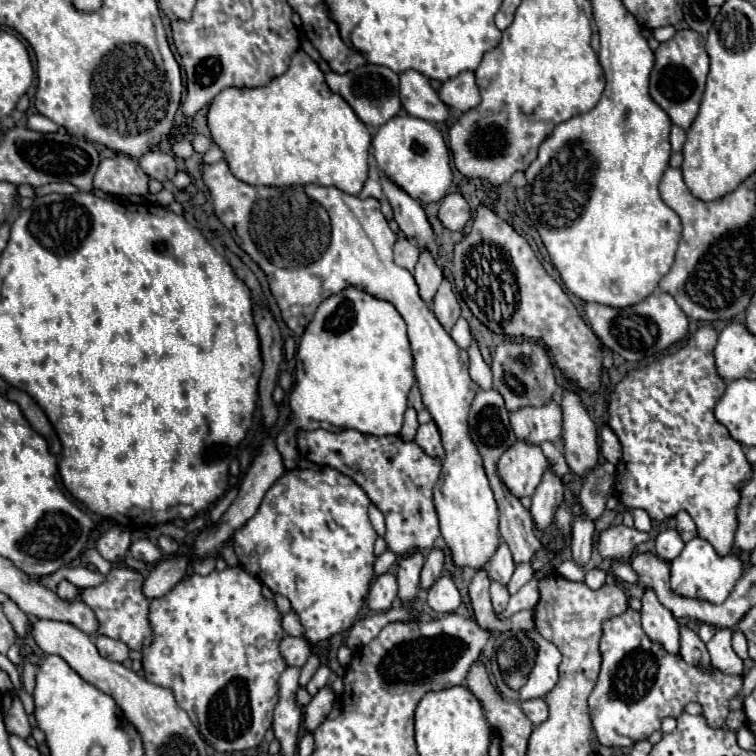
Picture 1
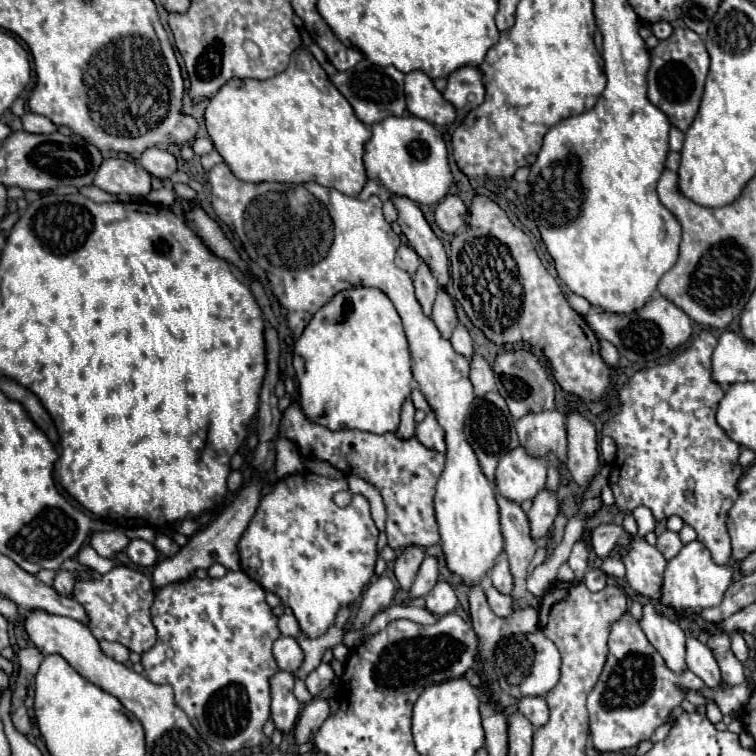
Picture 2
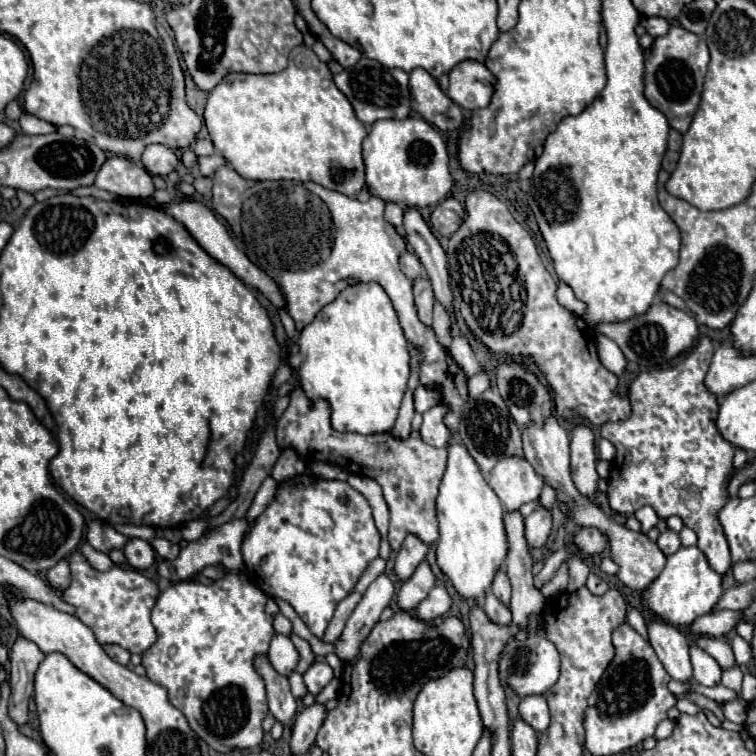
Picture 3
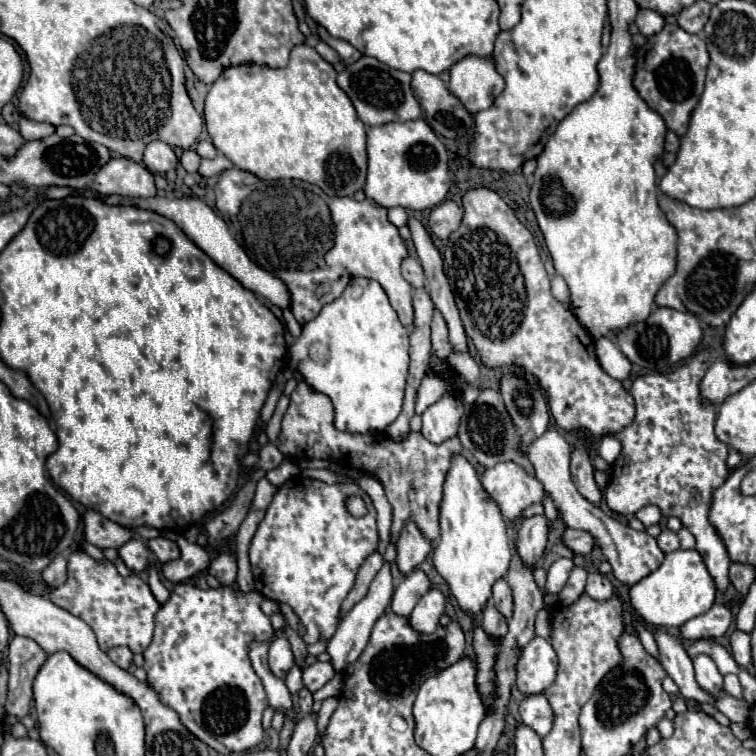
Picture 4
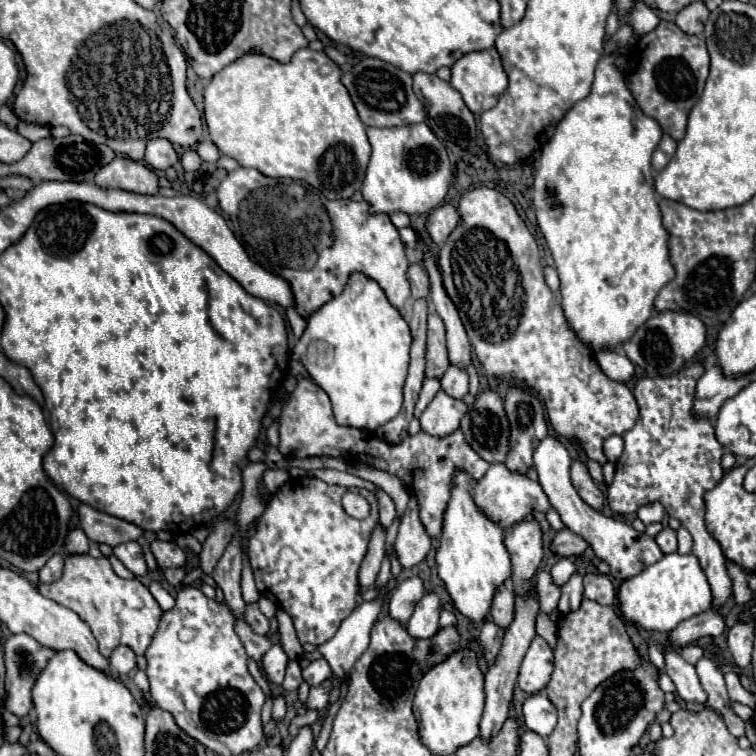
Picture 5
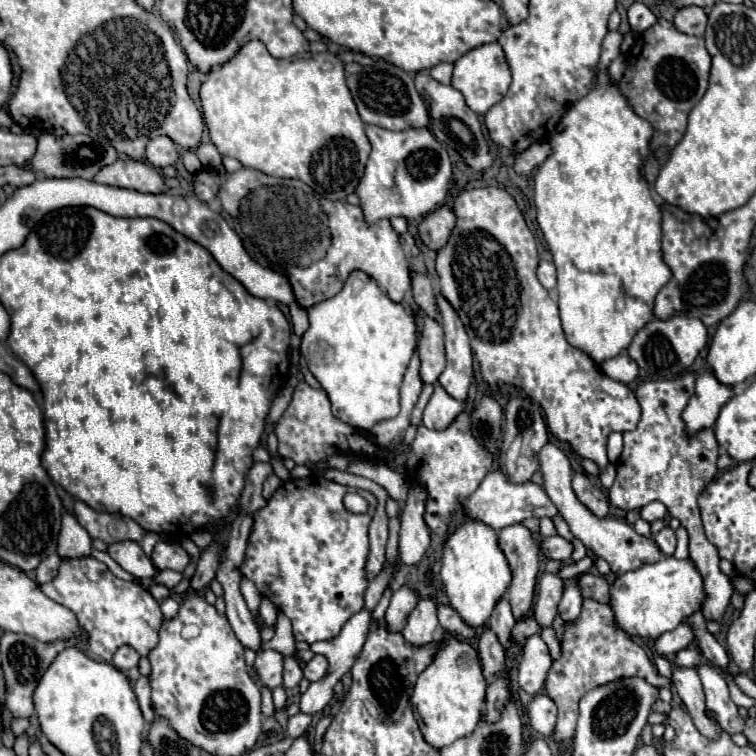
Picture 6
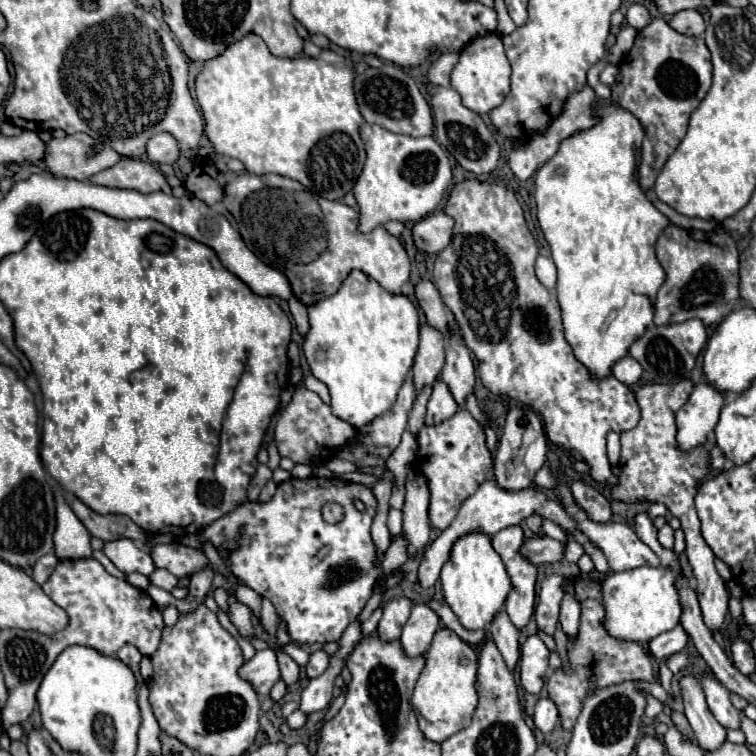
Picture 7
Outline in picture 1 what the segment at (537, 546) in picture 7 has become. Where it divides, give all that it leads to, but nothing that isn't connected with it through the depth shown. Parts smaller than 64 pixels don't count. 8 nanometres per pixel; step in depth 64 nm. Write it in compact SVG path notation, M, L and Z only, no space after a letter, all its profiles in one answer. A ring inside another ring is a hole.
M620 524L620 526L610 526L602 530L598 534L596 548L602 558L628 560L634 554L634 548L646 540L650 540L646 532L638 532L636 528L626 528L624 524Z

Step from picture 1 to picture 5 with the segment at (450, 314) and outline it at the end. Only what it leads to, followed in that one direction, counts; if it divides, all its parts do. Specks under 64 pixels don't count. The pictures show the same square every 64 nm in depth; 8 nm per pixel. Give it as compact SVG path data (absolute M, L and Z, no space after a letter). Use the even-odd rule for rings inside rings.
M430 312L428 316L426 344L426 378L440 378L448 368L448 352L444 338L444 322L436 312Z

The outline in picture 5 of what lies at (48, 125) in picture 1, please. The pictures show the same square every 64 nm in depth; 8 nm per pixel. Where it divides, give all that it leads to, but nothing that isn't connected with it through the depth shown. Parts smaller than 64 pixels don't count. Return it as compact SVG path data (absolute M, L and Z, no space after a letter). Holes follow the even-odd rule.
M18 122L18 132L20 132L24 138L32 140L32 142L50 136L50 128L46 128L46 126L36 126L36 124L28 124L28 122Z

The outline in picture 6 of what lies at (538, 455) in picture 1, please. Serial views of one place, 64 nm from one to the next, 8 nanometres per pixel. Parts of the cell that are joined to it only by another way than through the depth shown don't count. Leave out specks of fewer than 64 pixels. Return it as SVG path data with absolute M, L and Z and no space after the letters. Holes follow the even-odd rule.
M496 468L492 470L478 486L478 490L466 500L464 504L464 514L468 514L468 518L472 520L480 520L484 524L488 524L490 528L494 528L496 532L506 528L506 526L512 526L512 524L518 524L526 518L542 518L542 516L548 516L548 518L554 518L554 516L560 516L558 508L552 504L552 500L548 498L548 494L544 492L542 486L534 484L534 482L526 482L526 484L512 484L508 482L502 472Z

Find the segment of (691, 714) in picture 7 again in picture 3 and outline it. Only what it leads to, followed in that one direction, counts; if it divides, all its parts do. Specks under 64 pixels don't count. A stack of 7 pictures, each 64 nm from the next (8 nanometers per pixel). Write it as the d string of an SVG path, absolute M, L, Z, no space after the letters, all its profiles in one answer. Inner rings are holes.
M660 620L648 622L648 638L666 672L674 680L690 684L692 664L688 660L688 640L674 626Z

